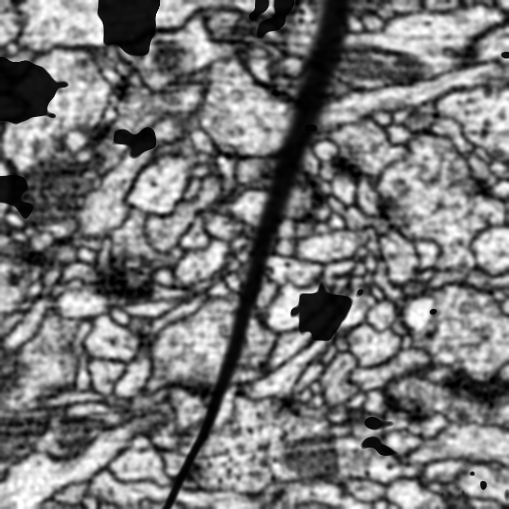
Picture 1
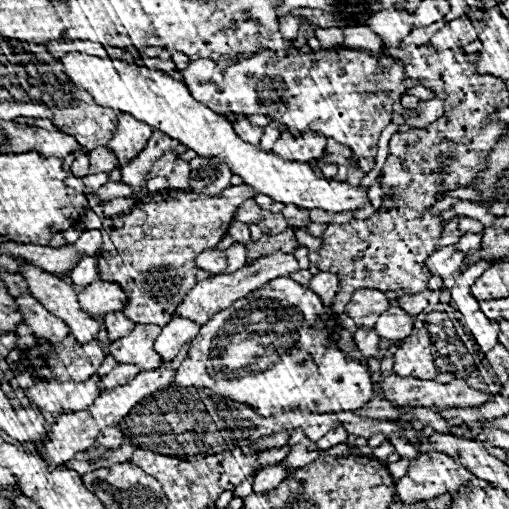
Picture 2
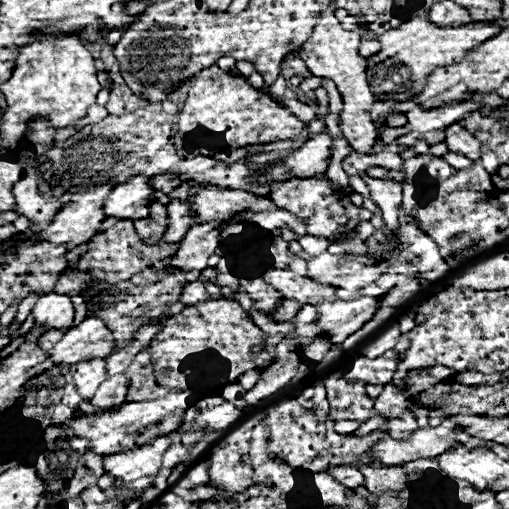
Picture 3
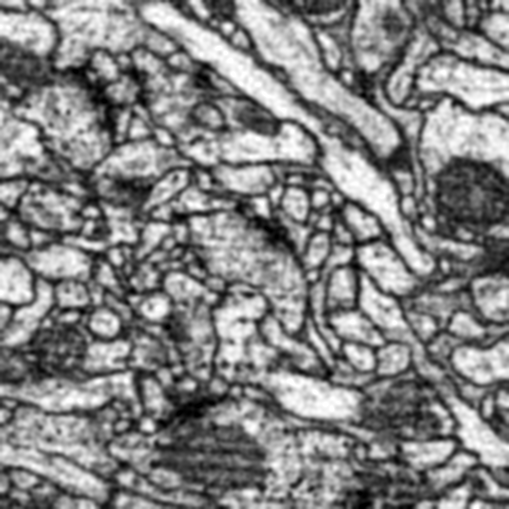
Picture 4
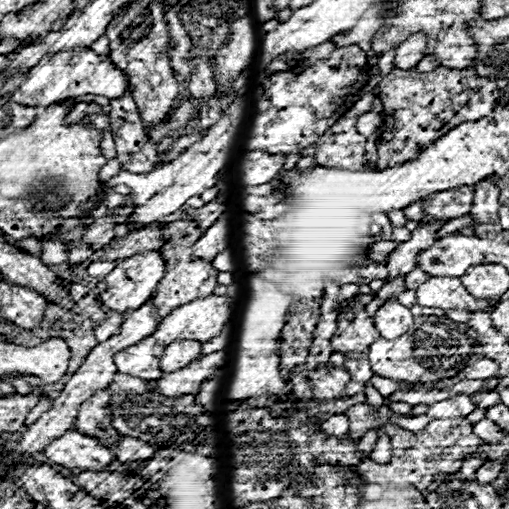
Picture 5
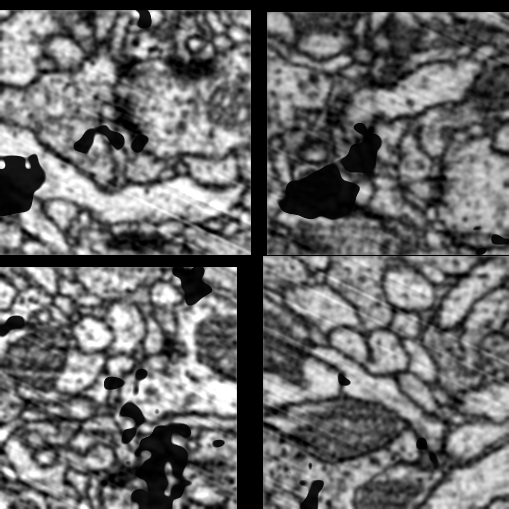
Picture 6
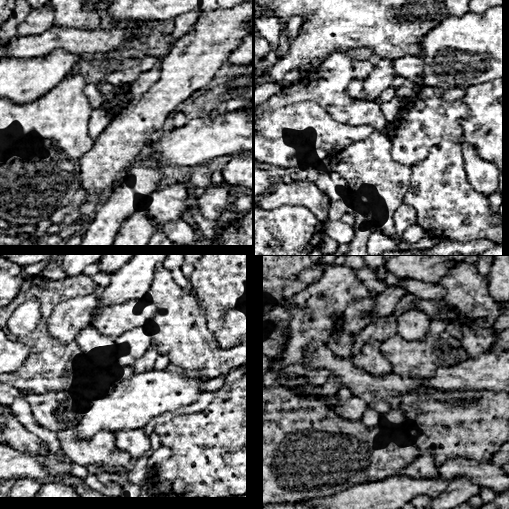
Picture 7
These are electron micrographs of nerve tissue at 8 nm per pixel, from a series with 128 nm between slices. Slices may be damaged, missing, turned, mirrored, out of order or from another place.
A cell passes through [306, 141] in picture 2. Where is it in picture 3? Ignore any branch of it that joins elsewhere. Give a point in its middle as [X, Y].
[209, 205]

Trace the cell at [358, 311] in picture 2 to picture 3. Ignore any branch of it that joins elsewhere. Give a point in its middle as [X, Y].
[348, 401]

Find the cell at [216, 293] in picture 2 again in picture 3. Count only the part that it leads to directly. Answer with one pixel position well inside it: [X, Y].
[92, 340]

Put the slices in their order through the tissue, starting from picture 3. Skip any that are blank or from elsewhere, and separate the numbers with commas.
3, 1, 7, 4, 5, 6, 2

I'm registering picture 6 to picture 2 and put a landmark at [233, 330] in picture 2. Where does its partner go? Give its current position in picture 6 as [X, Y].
[283, 331]

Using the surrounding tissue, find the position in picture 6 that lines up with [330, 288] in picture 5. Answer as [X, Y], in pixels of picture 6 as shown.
[143, 302]

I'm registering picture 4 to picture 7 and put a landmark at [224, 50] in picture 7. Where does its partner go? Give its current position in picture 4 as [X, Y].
[281, 60]

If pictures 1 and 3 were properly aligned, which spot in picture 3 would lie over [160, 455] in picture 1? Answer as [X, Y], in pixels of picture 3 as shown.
[159, 461]

